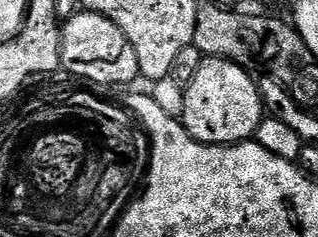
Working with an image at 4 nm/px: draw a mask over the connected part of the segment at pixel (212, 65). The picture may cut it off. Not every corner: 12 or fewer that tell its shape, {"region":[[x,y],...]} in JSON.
{"region":[[205,57],[185,88],[191,138],[252,140],[266,115],[258,80]]}

